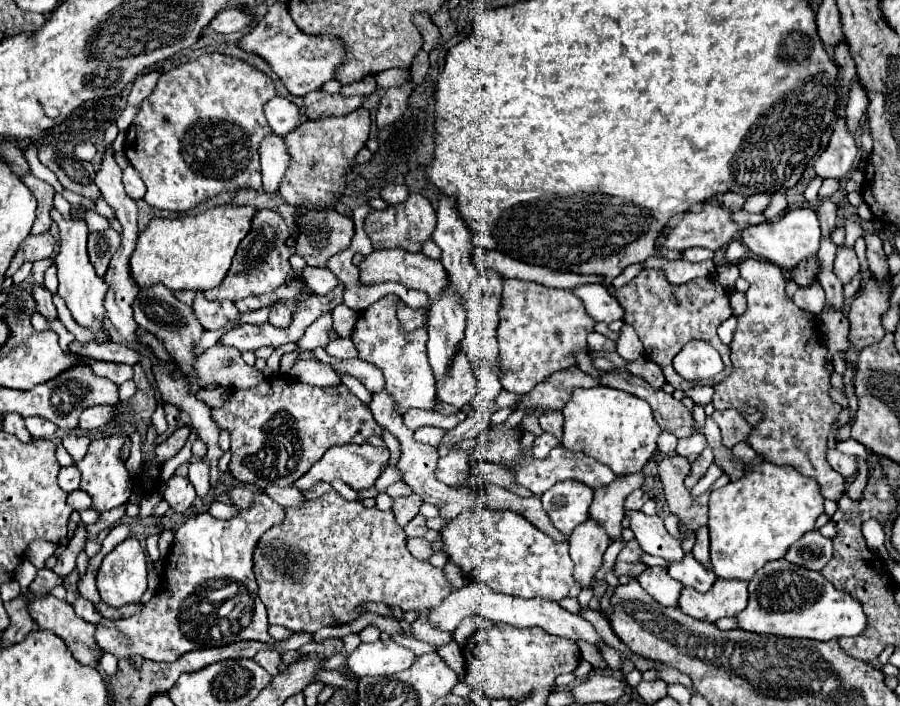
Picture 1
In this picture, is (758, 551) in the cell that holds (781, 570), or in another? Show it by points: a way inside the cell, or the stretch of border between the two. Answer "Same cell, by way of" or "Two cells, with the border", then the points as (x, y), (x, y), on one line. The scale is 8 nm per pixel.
Two cells, with the border (748, 582), (753, 578), (753, 575), (755, 575), (755, 573), (759, 571), (759, 569), (764, 568), (766, 564), (785, 558)

